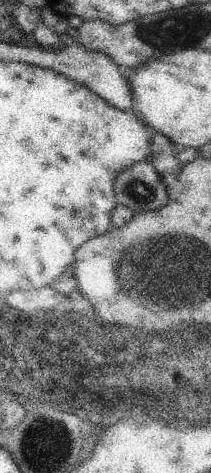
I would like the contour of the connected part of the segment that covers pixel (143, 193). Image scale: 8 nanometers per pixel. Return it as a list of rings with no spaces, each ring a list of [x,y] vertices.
[[[143,159],[117,174],[113,190],[117,194],[117,204],[141,212],[167,204],[166,188],[160,174],[147,159]]]

